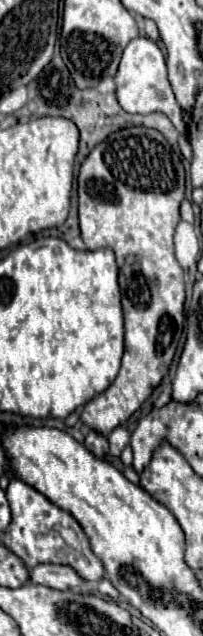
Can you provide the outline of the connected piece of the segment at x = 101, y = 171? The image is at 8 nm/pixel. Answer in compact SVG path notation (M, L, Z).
M132 126L124 128L94 150L84 160L78 174L78 214L82 240L88 250L110 248L116 254L122 288L124 308L124 356L122 368L108 390L92 398L80 412L80 420L94 432L108 436L116 426L124 424L142 402L154 392L154 388L168 374L176 346L184 328L184 272L174 258L174 230L180 220L180 204L184 200L184 166L174 156L166 138L152 128Z

